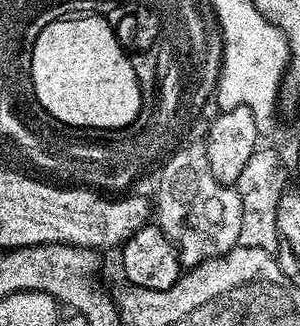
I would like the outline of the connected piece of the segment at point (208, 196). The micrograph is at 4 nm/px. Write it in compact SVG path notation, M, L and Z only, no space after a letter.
M192 144L191 148L176 152L161 167L162 179L158 182L156 225L178 247L183 267L193 268L209 258L219 258L214 246L220 242L222 230L240 230L241 198L234 186L225 186L208 168L205 145Z

